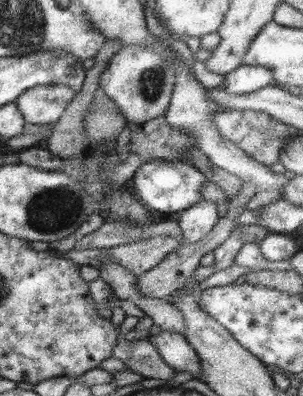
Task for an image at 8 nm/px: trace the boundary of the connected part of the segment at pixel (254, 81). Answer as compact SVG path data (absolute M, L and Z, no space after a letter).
M242 64L224 77L222 87L234 94L250 94L266 87L276 86L272 71L265 66Z

